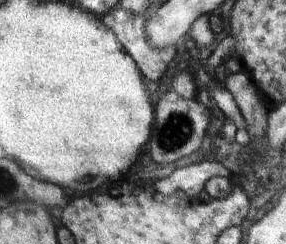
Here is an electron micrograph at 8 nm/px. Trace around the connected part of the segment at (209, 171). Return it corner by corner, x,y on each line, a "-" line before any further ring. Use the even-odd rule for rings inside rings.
203,159
196,164
175,169
169,176
153,181
151,187
165,197
185,191
189,198
197,198
209,179
222,177
229,180
231,175
223,165

